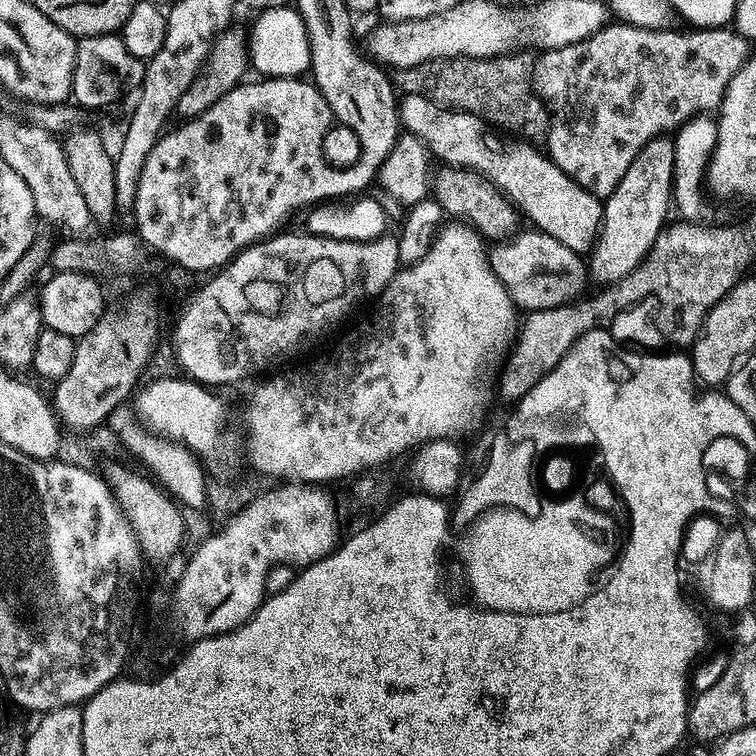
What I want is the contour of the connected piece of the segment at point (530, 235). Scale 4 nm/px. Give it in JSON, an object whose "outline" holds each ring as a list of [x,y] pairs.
{"outline":[[[539,230],[531,231],[517,231],[511,238],[491,245],[493,274],[499,278],[517,309],[537,312],[569,303],[577,295],[575,292],[583,284],[584,276],[586,280],[585,261],[574,250],[562,246],[558,238],[550,238],[550,234]]]}

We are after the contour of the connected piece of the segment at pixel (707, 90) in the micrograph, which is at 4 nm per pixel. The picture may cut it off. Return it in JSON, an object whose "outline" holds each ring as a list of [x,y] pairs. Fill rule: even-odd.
{"outline":[[[612,22],[582,42],[541,51],[536,64],[534,60],[531,65],[534,91],[544,101],[550,117],[546,125],[547,155],[590,194],[611,196],[634,158],[652,140],[679,129],[694,116],[715,113],[724,100],[728,83],[750,55],[749,41],[728,26],[672,31]]]}

